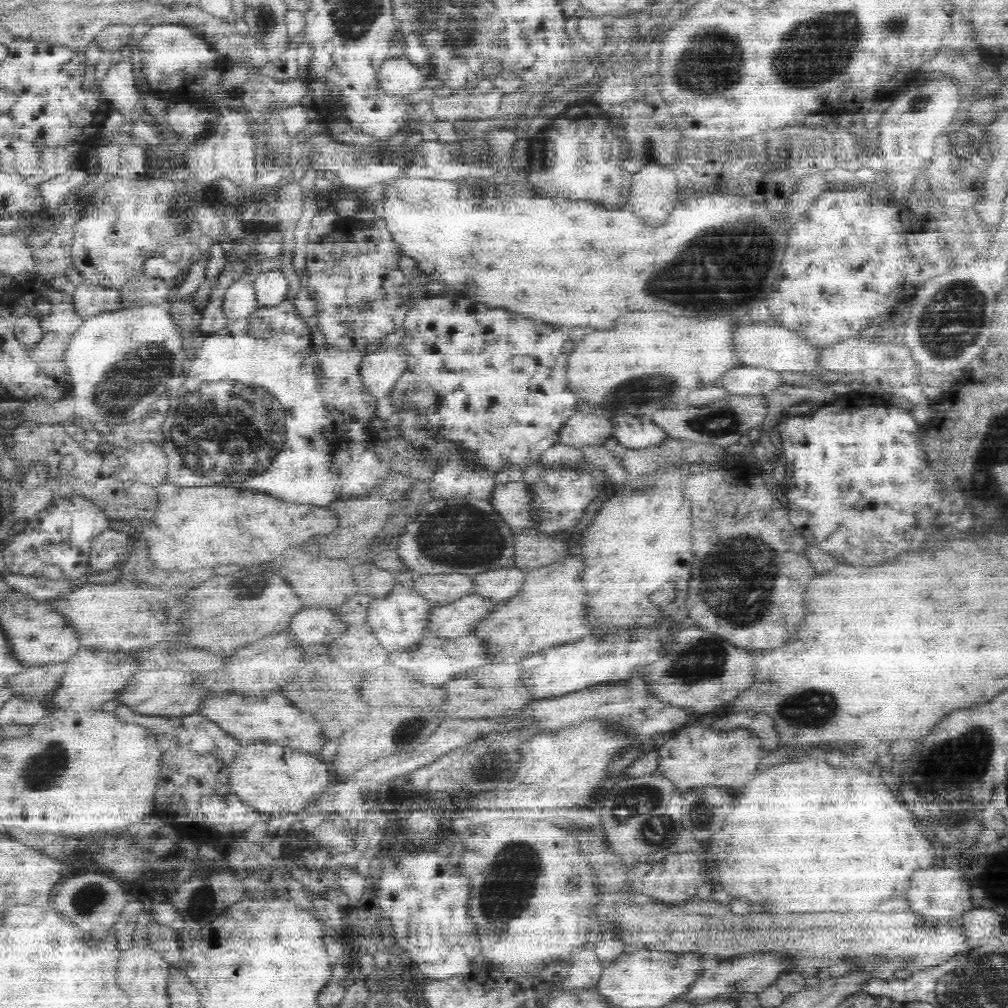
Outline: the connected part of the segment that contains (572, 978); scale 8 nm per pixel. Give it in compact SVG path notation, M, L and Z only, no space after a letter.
M592 941L570 960L572 962L568 976L564 980L564 990L580 988L580 986L590 986L590 984L598 982L604 966L602 966L602 962L596 956L596 950Z

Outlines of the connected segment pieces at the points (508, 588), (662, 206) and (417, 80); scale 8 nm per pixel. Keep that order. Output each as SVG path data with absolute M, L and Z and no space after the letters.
M508 566L492 572L486 572L473 577L473 592L492 598L492 600L510 600L520 592L526 574L518 566Z
M660 164L637 166L640 172L631 176L630 208L650 226L660 226L683 191L678 187L674 167Z
M390 57L380 69L380 84L390 93L408 96L423 92L424 82L431 74L422 70L422 65L414 64L408 57Z

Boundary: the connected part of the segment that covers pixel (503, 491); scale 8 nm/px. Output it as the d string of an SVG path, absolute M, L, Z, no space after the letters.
M501 479L490 501L516 533L534 530L541 521L532 486L524 481L507 482Z

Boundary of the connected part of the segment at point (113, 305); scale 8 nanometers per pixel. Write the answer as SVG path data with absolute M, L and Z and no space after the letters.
M82 282L70 288L76 312L84 319L100 313L122 309L120 291L116 288L92 285Z

